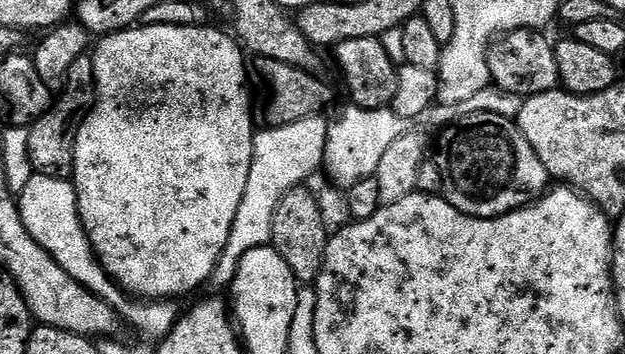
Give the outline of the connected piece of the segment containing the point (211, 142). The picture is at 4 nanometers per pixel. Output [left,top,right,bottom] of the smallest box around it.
[71,25,254,301]

